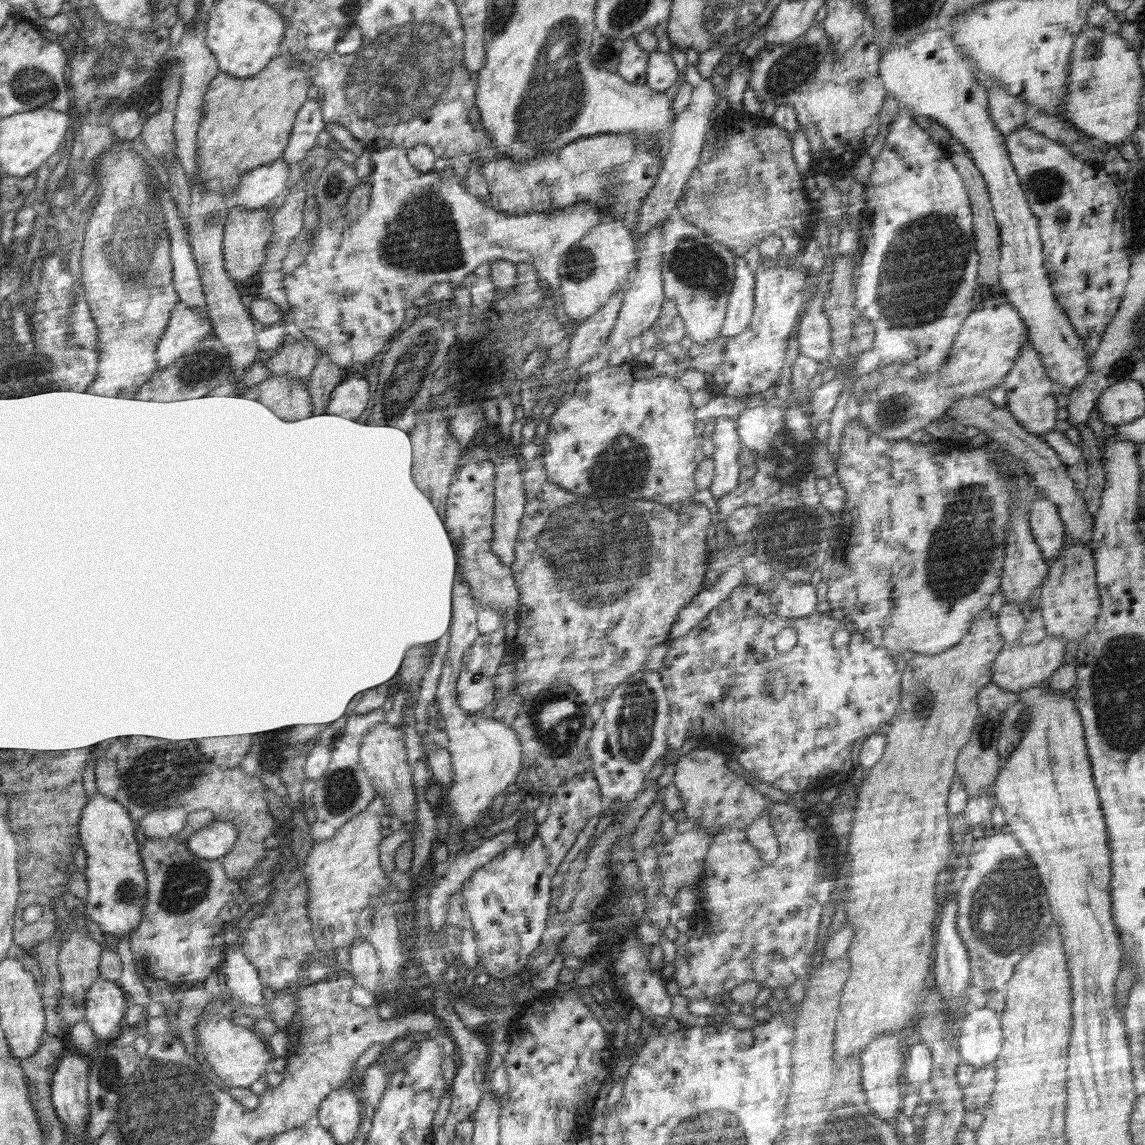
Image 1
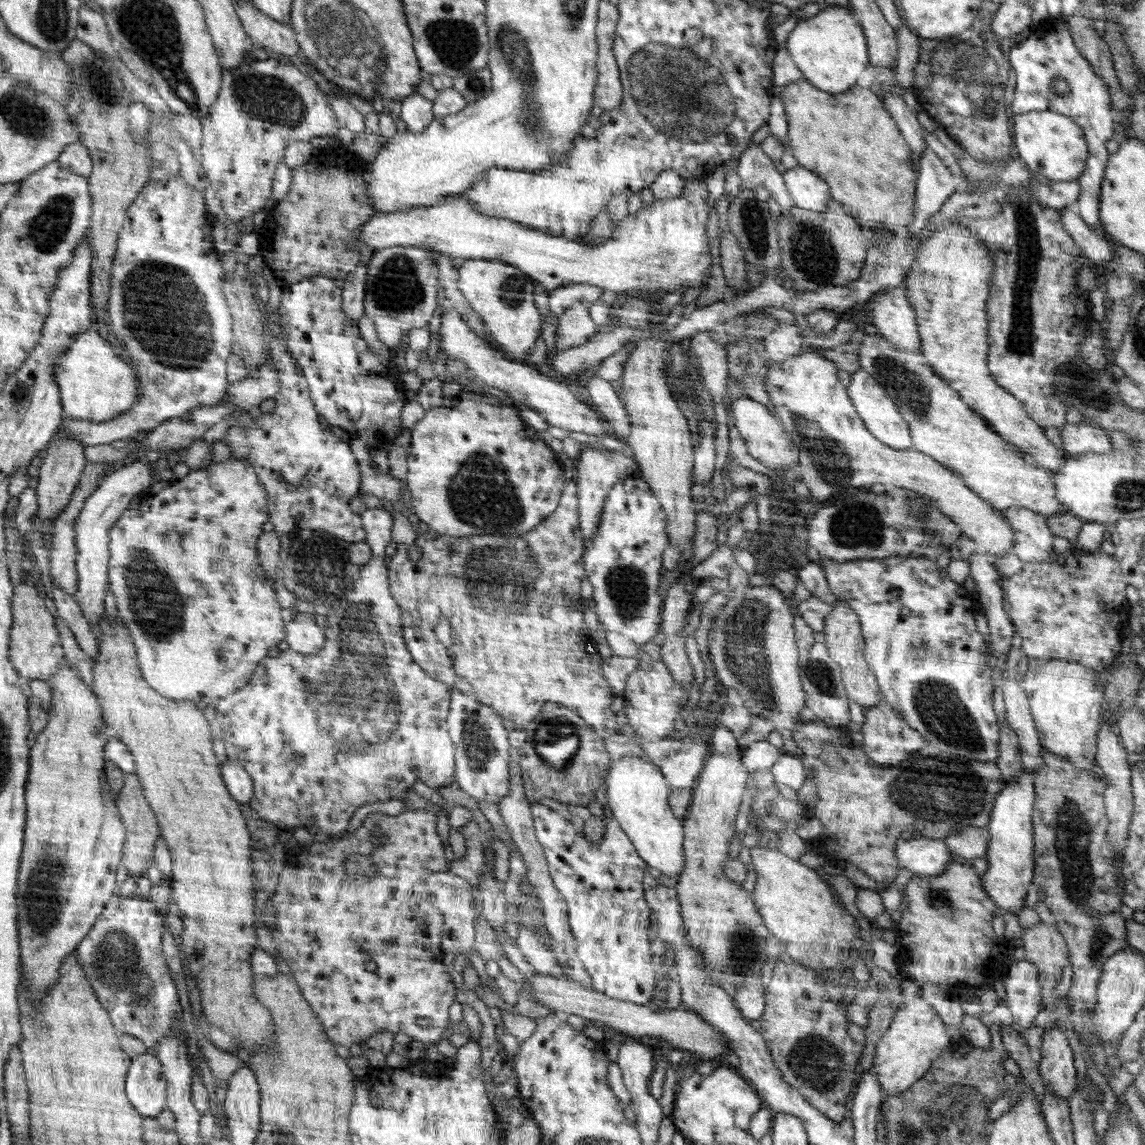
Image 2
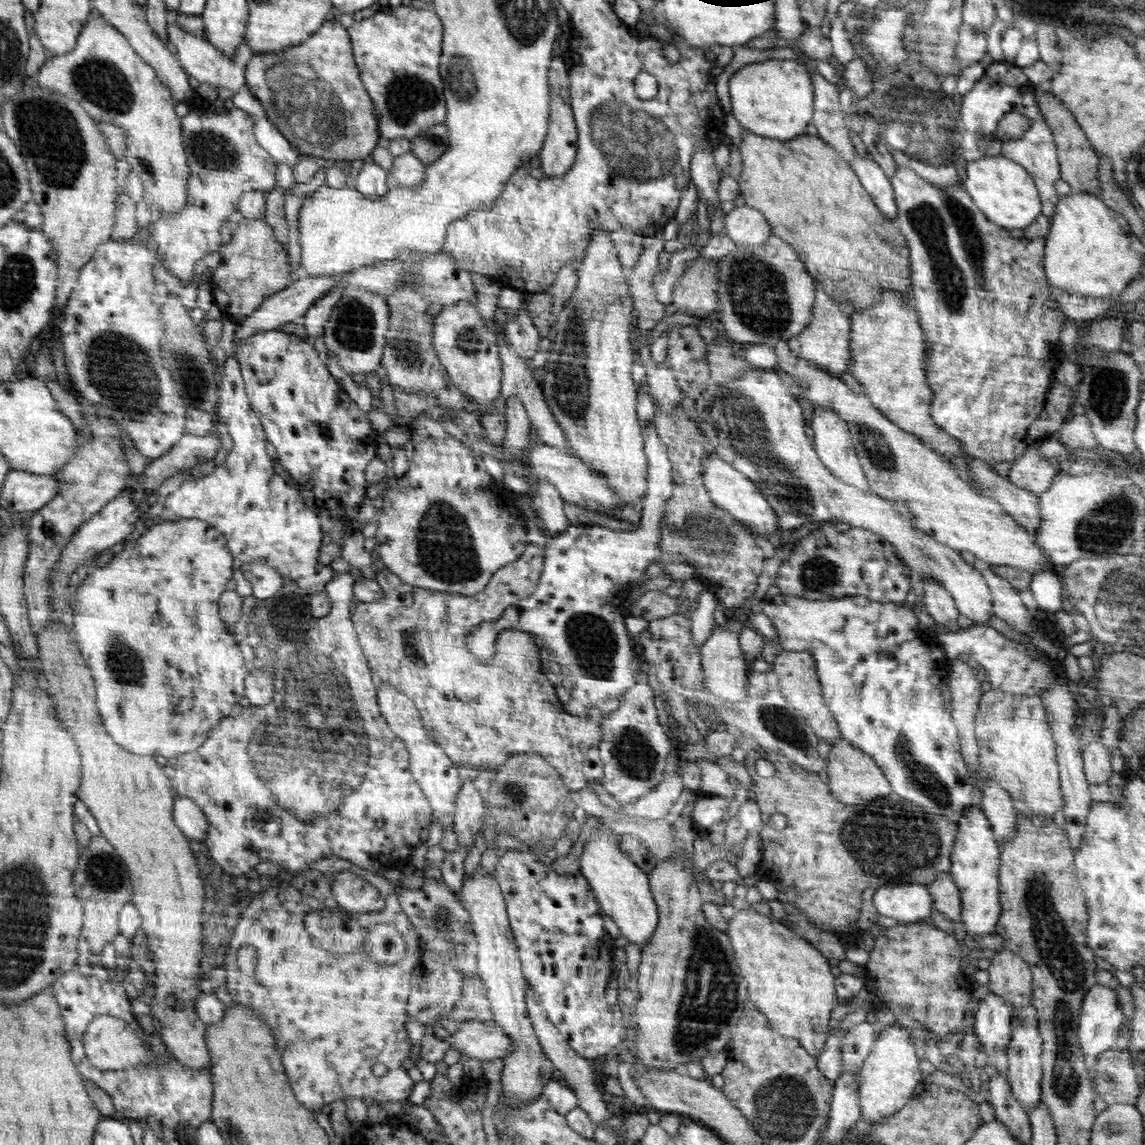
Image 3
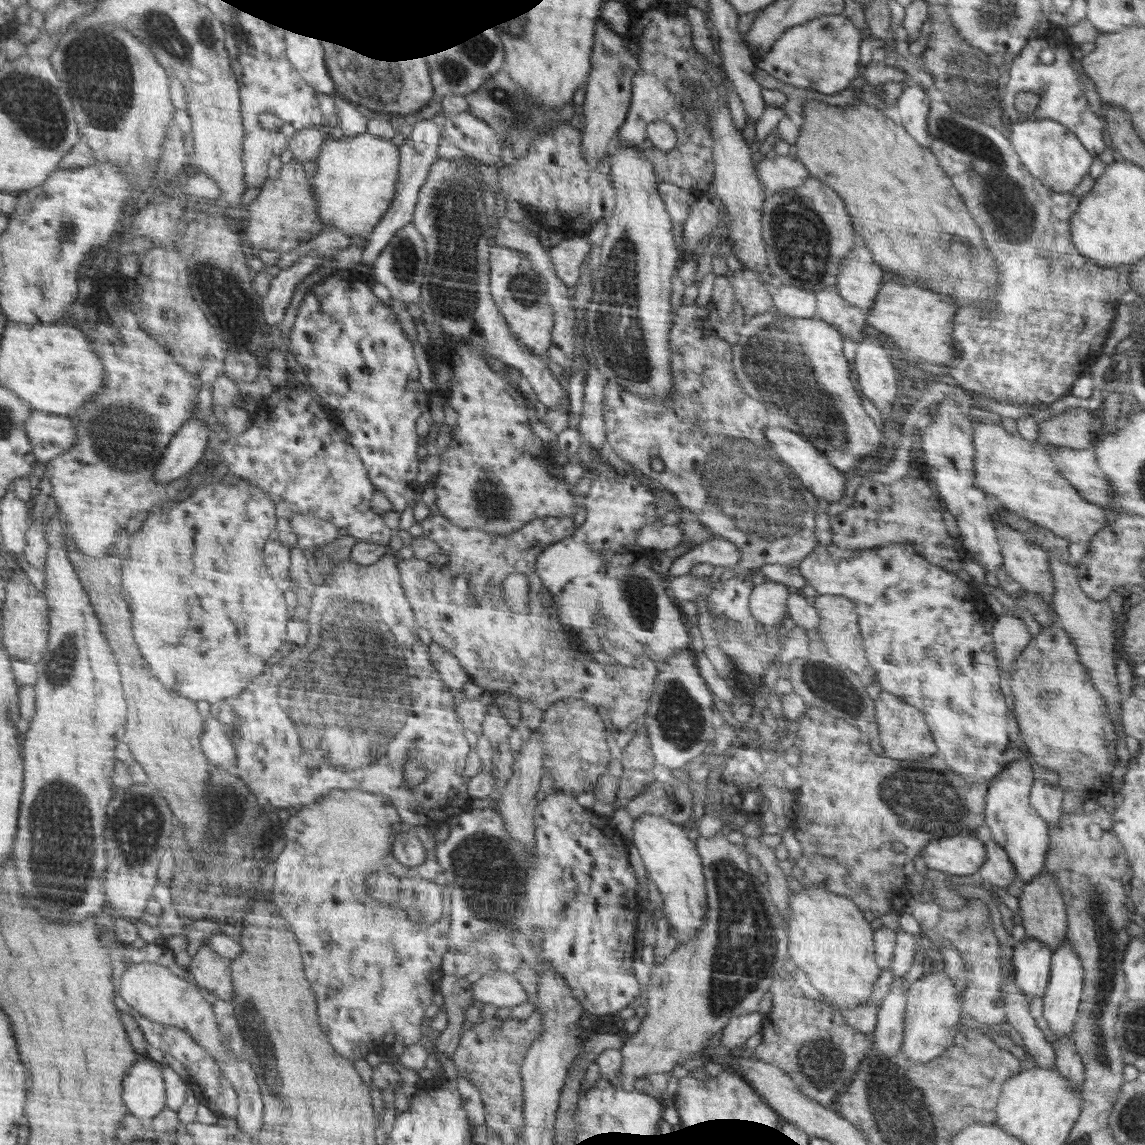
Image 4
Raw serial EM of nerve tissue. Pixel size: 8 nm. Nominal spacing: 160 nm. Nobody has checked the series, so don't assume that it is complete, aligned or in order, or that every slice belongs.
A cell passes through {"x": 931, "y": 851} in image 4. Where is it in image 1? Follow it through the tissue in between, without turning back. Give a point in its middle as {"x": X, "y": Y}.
{"x": 212, "y": 842}

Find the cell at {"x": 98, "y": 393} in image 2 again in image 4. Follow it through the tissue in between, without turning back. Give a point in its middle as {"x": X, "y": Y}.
{"x": 51, "y": 366}

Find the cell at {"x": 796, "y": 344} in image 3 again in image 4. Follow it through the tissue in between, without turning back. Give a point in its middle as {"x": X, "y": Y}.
{"x": 860, "y": 279}

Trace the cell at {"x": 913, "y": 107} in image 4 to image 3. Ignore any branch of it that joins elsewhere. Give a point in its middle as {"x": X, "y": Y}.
{"x": 873, "y": 180}

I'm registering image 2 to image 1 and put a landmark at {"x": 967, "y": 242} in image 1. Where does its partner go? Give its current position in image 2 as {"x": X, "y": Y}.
{"x": 120, "y": 288}

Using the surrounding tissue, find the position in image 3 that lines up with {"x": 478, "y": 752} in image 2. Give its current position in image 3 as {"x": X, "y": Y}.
{"x": 439, "y": 803}

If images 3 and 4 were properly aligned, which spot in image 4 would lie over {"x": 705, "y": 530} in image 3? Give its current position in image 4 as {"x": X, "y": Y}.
{"x": 748, "y": 483}

